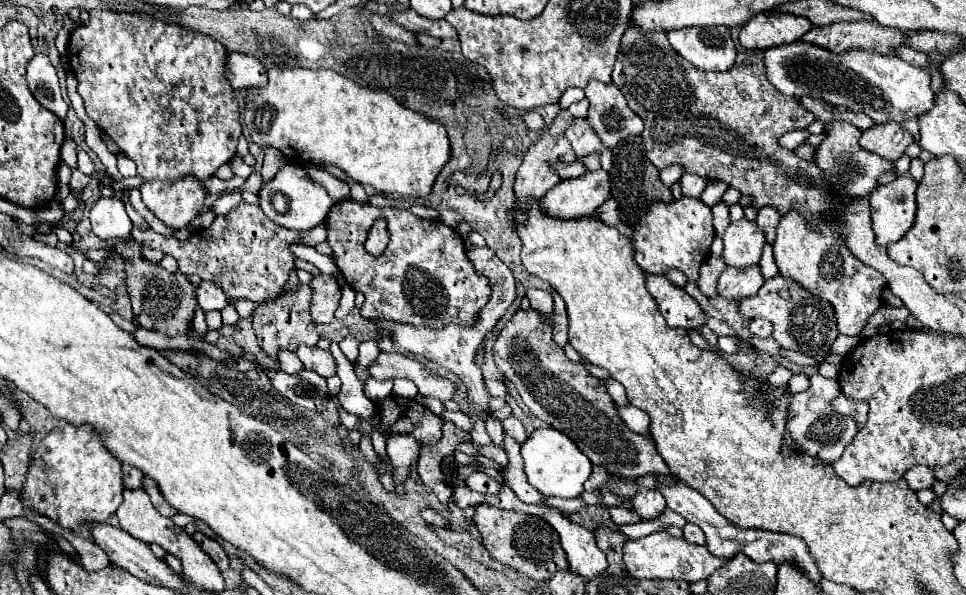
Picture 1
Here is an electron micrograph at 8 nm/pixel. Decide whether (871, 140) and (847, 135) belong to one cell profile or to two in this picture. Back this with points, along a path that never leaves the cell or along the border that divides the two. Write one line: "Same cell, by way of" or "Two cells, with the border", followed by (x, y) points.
Two cells, with the border (862, 132), (858, 140), (860, 148), (875, 153), (876, 156), (883, 157), (884, 160), (893, 162)

